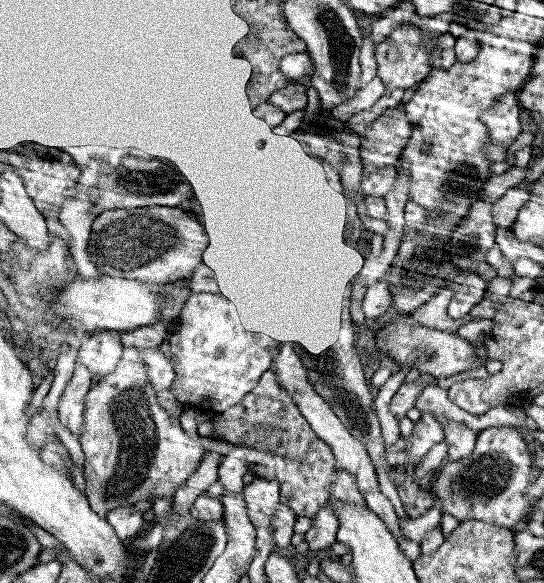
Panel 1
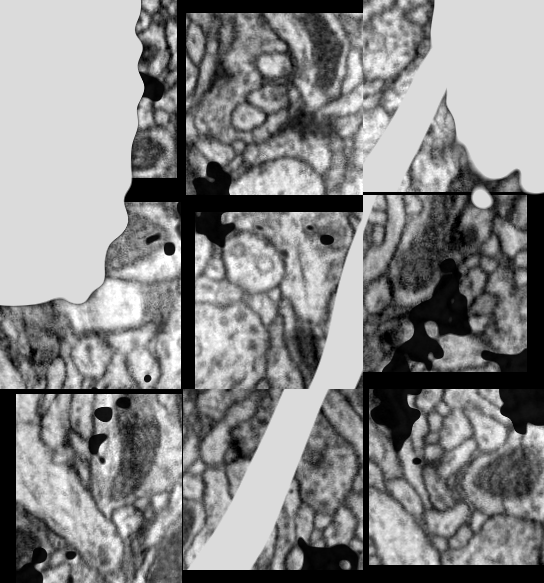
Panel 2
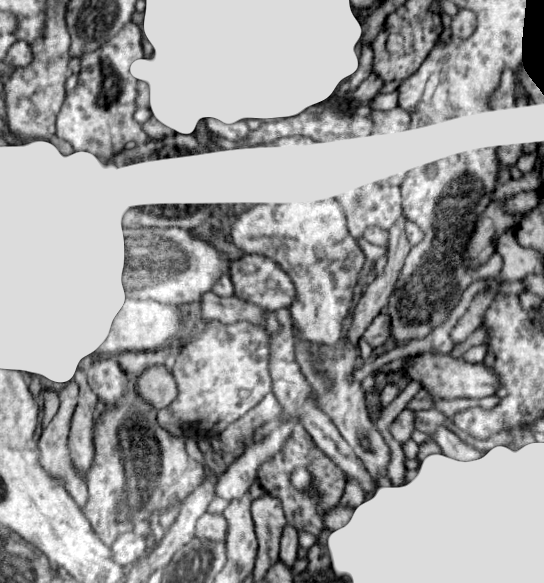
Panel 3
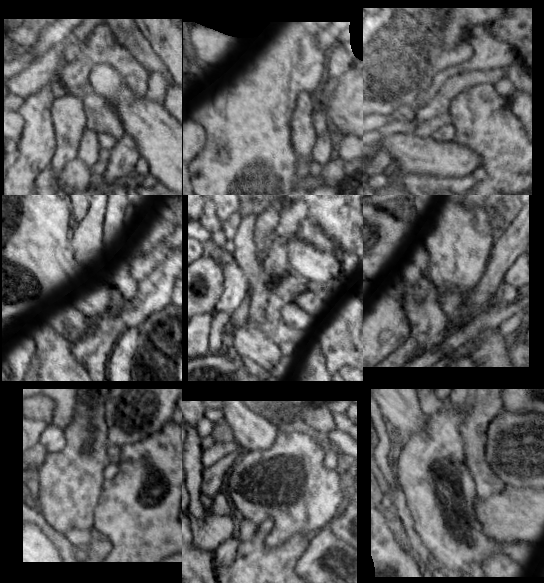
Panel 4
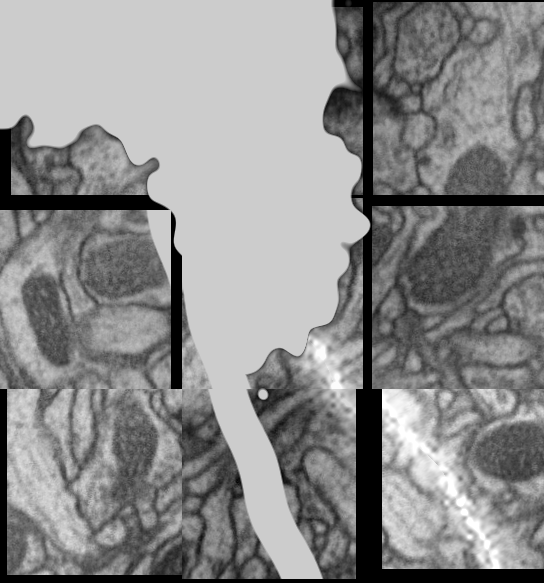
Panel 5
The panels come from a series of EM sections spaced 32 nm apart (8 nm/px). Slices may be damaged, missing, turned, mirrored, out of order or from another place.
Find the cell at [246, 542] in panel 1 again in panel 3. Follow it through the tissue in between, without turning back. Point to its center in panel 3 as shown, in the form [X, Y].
[242, 547]

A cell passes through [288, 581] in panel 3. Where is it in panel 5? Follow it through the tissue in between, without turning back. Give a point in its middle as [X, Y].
[254, 572]

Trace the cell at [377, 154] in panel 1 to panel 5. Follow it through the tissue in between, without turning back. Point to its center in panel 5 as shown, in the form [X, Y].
[419, 129]

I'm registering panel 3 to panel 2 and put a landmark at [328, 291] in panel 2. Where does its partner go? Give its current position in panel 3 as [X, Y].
[340, 312]

